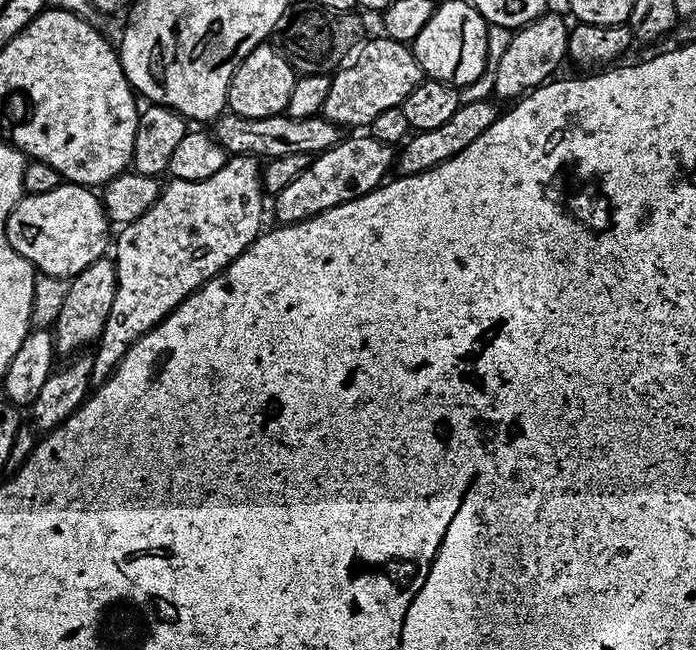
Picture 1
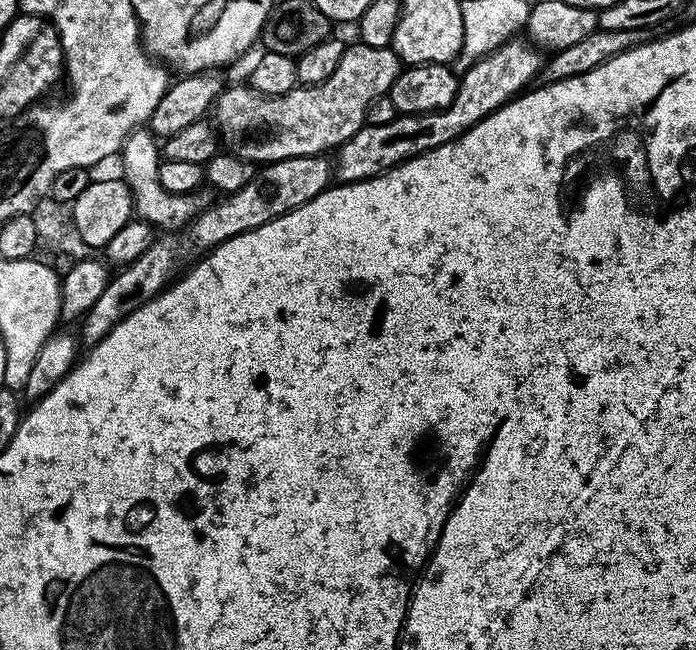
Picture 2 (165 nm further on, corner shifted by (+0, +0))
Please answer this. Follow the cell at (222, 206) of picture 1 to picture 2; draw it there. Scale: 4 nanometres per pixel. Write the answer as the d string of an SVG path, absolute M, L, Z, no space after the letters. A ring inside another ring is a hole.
M141 126L136 128L124 140L124 145L121 146L118 153L118 161L120 160L120 168L122 179L132 191L132 206L135 215L141 220L148 221L156 230L180 230L185 227L195 217L196 213L201 211L202 203L200 204L199 195L189 194L187 196L179 196L170 190L166 190L162 186L162 182L158 178L158 170L162 163L162 152L158 147L157 137L149 131L147 127Z

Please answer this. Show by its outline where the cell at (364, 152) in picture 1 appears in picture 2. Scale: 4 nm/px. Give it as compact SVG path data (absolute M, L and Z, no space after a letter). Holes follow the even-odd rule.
M527 39L509 40L486 54L486 58L474 62L470 70L462 73L459 77L460 85L454 94L454 102L450 102L448 108L417 116L398 114L394 122L386 122L382 126L368 124L352 135L335 149L335 179L345 184L352 184L356 180L369 180L370 177L380 176L406 160L413 160L438 146L446 146L446 142L457 140L482 118L507 104L517 94L523 93L539 77L541 67L541 53Z

